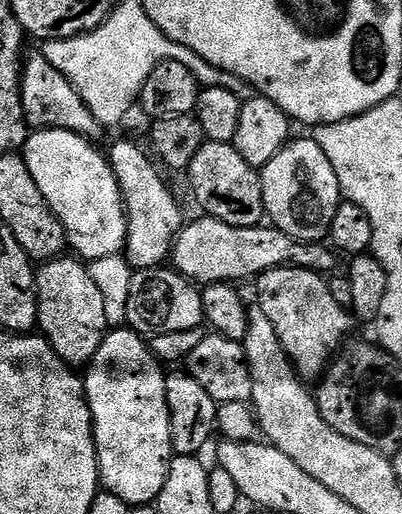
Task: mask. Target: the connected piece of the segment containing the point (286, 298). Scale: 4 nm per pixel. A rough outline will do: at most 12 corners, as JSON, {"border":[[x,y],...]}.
{"border":[[317,271],[258,276],[300,379],[318,380],[351,331]]}

